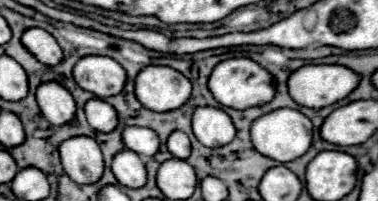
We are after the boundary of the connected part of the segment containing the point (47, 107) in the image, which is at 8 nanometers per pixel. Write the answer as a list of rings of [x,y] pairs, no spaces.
[[[42,82],[36,90],[36,100],[48,122],[60,126],[74,120],[74,98],[64,86],[58,86],[58,82]]]

